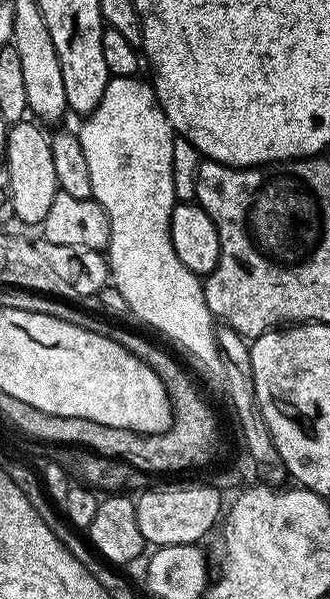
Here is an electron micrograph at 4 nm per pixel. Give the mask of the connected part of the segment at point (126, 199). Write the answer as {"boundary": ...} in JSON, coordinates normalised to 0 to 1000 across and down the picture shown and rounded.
{"boundary":[[[342,129],[306,155],[306,169],[282,189],[233,212],[245,250],[270,274],[270,302],[282,302],[282,329],[318,349],[330,362],[330,402],[318,414],[330,472],[379,496],[388,521],[412,526],[445,546],[485,553],[542,579],[558,579],[585,598],[639,613],[667,604],[658,539],[633,509],[621,509],[621,489],[606,461],[588,459],[536,429],[518,401],[518,357],[536,337],[530,327],[530,237],[536,227],[518,204],[500,195],[470,147],[433,129]]]}

